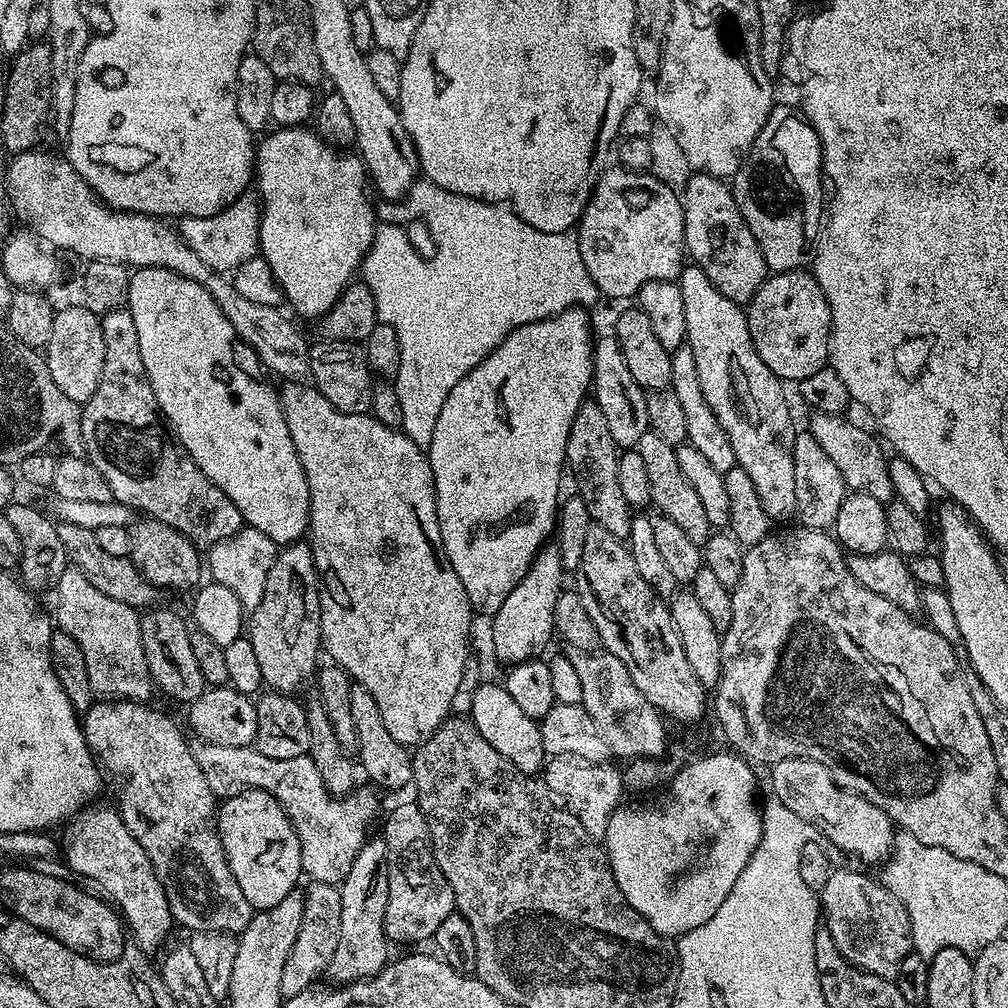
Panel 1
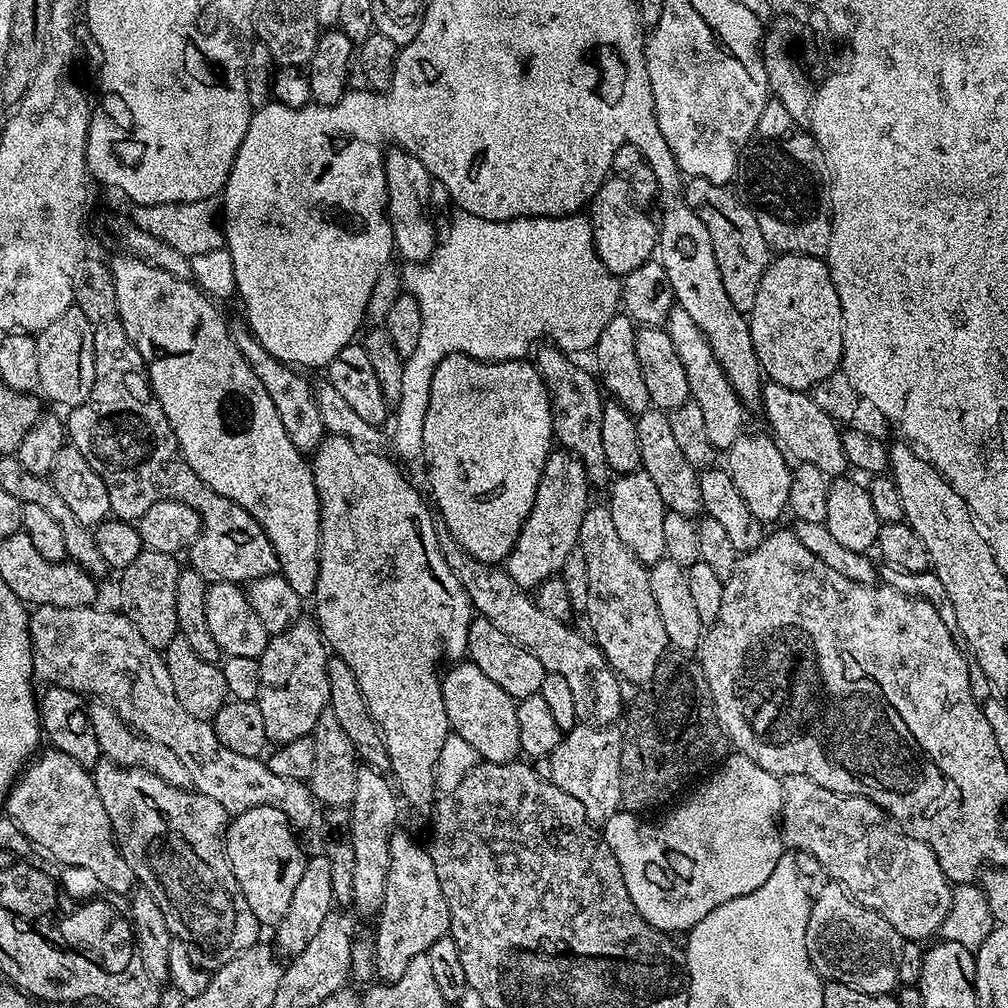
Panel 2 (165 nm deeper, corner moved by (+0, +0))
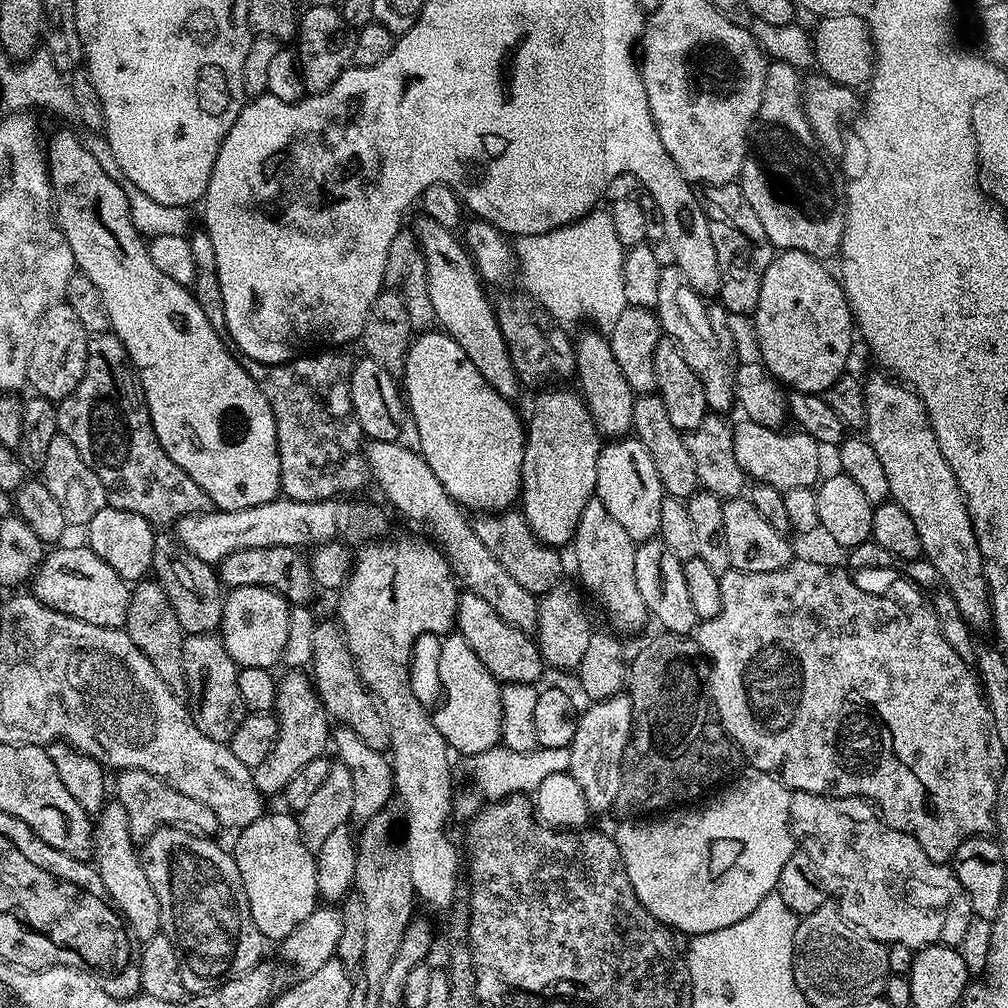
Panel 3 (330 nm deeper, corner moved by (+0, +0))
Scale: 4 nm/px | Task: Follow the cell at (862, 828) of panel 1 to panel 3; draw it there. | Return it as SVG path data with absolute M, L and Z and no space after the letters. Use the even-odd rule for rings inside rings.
M793 791L790 798L790 810L788 811L788 823L792 825L792 835L796 837L799 851L810 854L810 862L814 862L814 870L818 870L820 881L823 882L825 889L836 896L840 896L838 907L841 914L855 924L862 932L867 932L869 936L879 940L881 944L901 944L913 950L926 948L930 944L946 944L949 946L960 946L960 943L968 936L968 927L974 923L970 898L966 890L958 882L958 878L953 874L951 867L947 863L935 864L928 857L926 850L918 846L918 842L910 834L900 832L897 828L891 828L882 819L879 811L869 801L861 800L859 796L819 796L809 792Z

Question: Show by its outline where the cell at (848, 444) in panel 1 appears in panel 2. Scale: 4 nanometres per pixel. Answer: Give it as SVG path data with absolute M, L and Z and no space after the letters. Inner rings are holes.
M771 382L765 383L762 388L763 408L764 416L772 427L771 435L793 461L818 466L818 470L822 470L829 478L843 477L847 473L844 471L849 471L850 465L842 448L841 429L830 418L830 414L825 414L819 406L814 406L808 392L790 390Z

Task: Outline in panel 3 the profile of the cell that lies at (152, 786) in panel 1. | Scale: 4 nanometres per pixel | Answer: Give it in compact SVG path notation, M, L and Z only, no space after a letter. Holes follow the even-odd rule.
M165 826L155 828L139 849L146 878L150 878L150 886L154 886L154 894L158 894L158 902L162 906L162 934L174 942L185 985L192 987L193 984L196 990L223 984L246 974L254 965L261 963L263 956L260 955L266 947L263 934L258 926L254 926L254 918L250 918L250 906L246 902L246 890L242 886L242 874L238 874L236 857L216 842L186 828Z

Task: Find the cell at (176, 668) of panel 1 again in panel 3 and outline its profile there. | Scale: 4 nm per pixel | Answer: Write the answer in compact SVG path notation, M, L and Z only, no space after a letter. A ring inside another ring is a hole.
M203 632L193 636L185 635L182 646L182 662L184 663L184 679L186 681L187 699L198 730L206 734L206 738L214 738L214 742L228 744L234 730L242 726L246 709L242 702L242 693L238 690L238 674L234 658L226 654L224 641L216 632Z

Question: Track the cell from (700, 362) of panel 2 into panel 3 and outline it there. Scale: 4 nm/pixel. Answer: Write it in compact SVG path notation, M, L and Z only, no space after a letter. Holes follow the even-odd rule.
M664 266L660 269L658 302L654 311L663 335L676 343L678 350L682 350L682 358L686 358L690 365L690 370L698 374L698 382L702 382L709 409L716 414L728 414L736 404L738 359L736 340L732 337L732 328L728 325L729 317L723 304L698 294L679 268Z

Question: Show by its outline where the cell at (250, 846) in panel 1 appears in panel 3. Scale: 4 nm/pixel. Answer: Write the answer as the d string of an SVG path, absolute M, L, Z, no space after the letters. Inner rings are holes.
M272 812L258 817L250 826L239 829L234 847L238 874L242 874L242 886L246 890L246 902L250 906L250 918L254 918L254 926L263 934L265 941L279 942L285 940L310 914L318 907L320 891L318 890L318 874L314 853L302 842L300 821L295 815L284 812Z

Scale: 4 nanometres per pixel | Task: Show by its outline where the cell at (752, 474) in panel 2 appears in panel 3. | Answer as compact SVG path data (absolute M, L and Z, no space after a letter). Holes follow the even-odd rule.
M740 418L740 421L735 421L732 429L734 458L738 458L738 466L742 466L745 477L751 478L757 484L769 484L771 488L779 488L781 493L795 488L811 488L822 476L821 445L799 430L784 431L780 428L767 428L747 418Z

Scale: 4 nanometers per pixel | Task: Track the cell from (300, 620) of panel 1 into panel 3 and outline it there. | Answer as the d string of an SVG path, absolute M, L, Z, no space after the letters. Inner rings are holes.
M288 670L279 677L276 686L276 706L274 715L278 734L266 762L252 769L254 784L266 798L283 793L285 786L306 766L306 762L314 762L325 755L324 747L330 744L330 717L324 711L322 702L309 677L300 670Z

